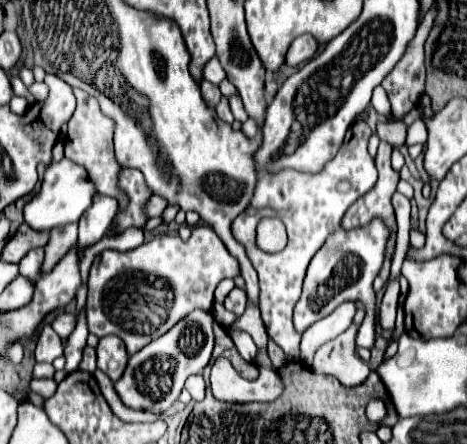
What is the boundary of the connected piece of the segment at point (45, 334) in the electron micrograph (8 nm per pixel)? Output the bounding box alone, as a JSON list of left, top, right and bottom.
[36,323,64,363]

